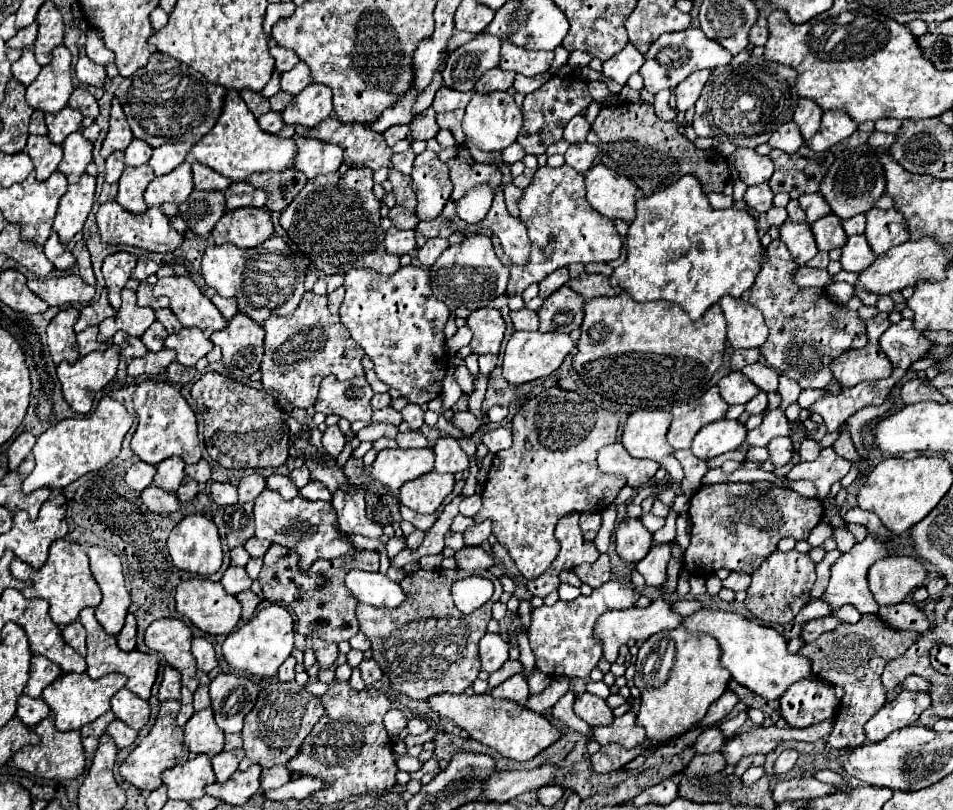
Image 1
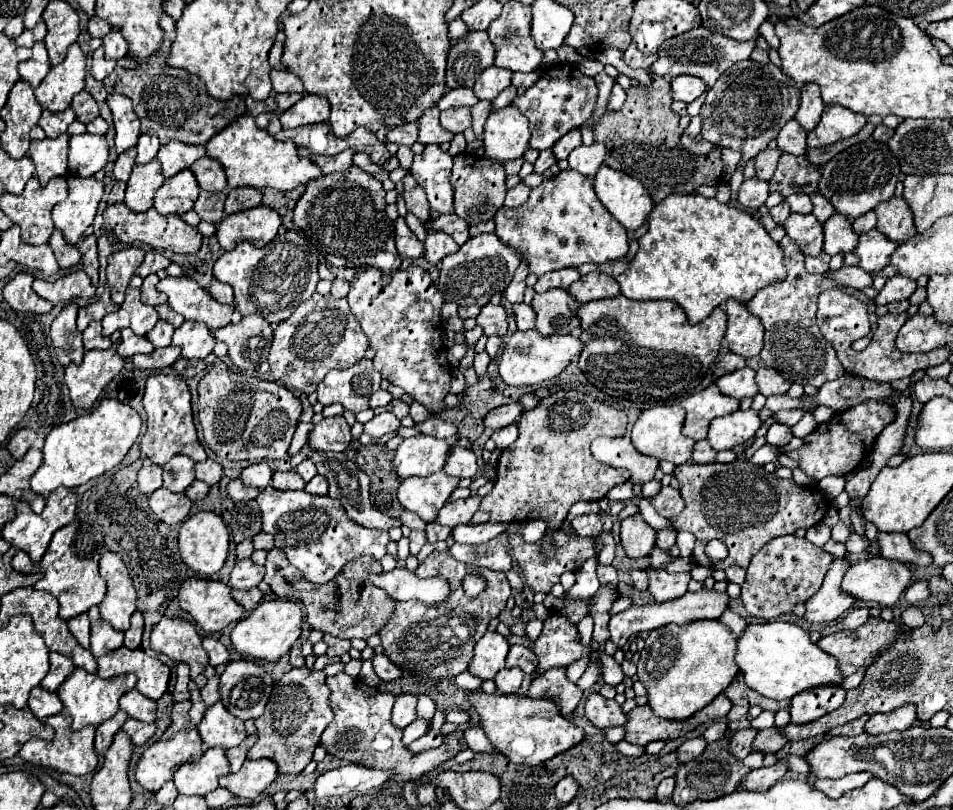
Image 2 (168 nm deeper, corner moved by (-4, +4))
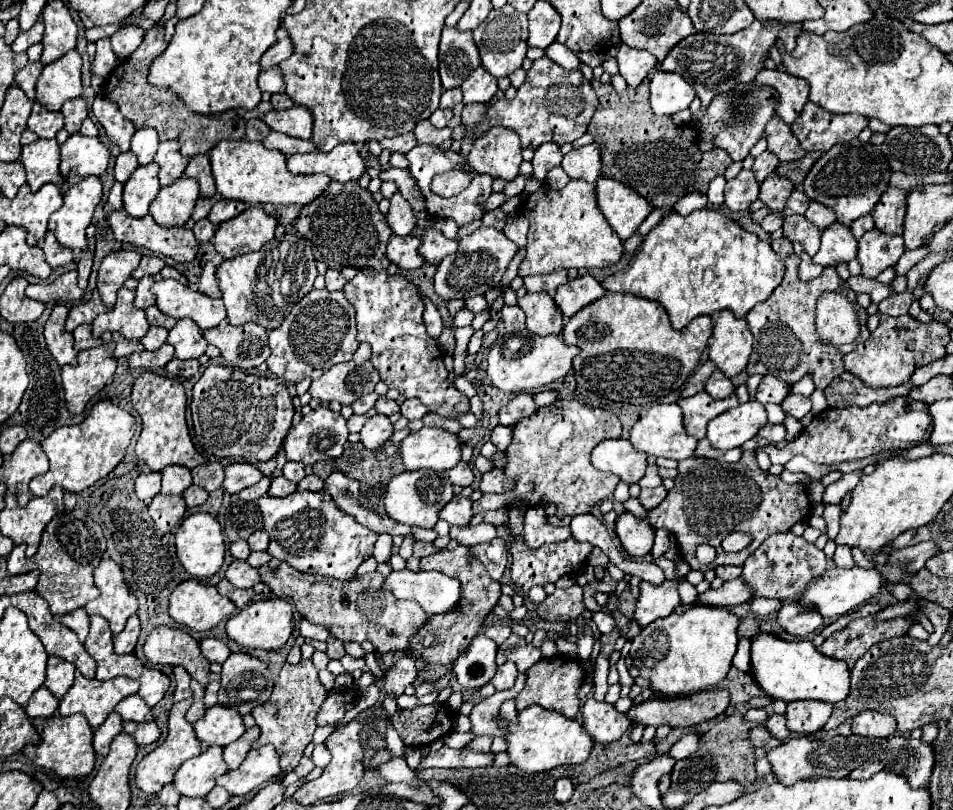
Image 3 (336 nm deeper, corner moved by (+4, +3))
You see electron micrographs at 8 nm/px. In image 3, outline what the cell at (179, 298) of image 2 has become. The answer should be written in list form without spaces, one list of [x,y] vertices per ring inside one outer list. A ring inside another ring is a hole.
[[[174,279],[154,283],[156,307],[174,319],[192,319],[202,331],[220,325],[226,319],[222,299],[212,299]]]

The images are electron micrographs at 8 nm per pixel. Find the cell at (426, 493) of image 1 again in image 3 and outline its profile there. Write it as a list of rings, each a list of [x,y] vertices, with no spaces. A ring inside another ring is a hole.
[[[404,471],[398,477],[394,477],[388,487],[386,487],[386,495],[384,495],[384,505],[386,505],[386,513],[400,523],[406,525],[418,525],[424,529],[432,529],[434,523],[438,521],[438,511],[454,497],[452,493],[452,483],[444,483],[444,479],[440,479],[440,473],[436,471]]]

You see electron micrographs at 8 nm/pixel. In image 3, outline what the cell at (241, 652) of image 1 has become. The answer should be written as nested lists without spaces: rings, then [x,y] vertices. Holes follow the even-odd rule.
[[[280,597],[254,601],[246,609],[232,615],[226,623],[228,639],[232,639],[236,645],[240,645],[244,649],[266,649],[266,651],[278,649],[288,641],[288,637],[292,635],[292,629],[294,629],[292,605],[286,599],[280,599]]]

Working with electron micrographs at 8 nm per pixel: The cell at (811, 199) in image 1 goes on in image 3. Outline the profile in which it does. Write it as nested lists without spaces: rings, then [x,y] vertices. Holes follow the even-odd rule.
[[[810,201],[810,207],[806,211],[806,217],[818,229],[826,229],[832,221],[836,221],[836,215],[832,213],[832,209],[828,209],[828,207],[824,207],[822,203],[816,203],[816,201]]]

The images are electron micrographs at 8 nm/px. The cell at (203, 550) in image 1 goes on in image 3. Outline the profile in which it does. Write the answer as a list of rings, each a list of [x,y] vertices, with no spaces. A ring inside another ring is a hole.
[[[208,513],[188,515],[176,531],[176,555],[196,579],[218,573],[224,563],[224,535],[220,523]]]

